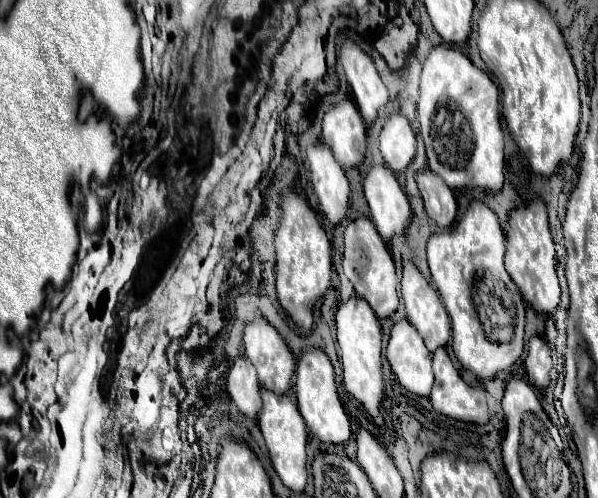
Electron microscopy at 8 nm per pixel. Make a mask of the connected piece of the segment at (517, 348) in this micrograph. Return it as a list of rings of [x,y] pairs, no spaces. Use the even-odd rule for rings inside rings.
[[[472,201],[468,205],[468,209],[466,209],[464,217],[458,221],[456,229],[444,231],[444,233],[434,233],[428,239],[428,265],[430,265],[432,281],[452,319],[454,355],[458,357],[462,367],[472,371],[478,379],[490,379],[496,373],[510,369],[524,351],[524,341],[522,341],[522,337],[524,337],[524,299],[504,269],[504,251],[506,251],[506,239],[502,235],[498,217],[482,201]],[[478,271],[490,271],[494,277],[502,279],[506,283],[506,287],[510,287],[510,293],[514,295],[516,325],[514,325],[514,335],[512,335],[510,343],[492,343],[486,339],[486,335],[482,331],[478,315],[474,311],[472,293],[470,293],[472,279],[476,277]]]

